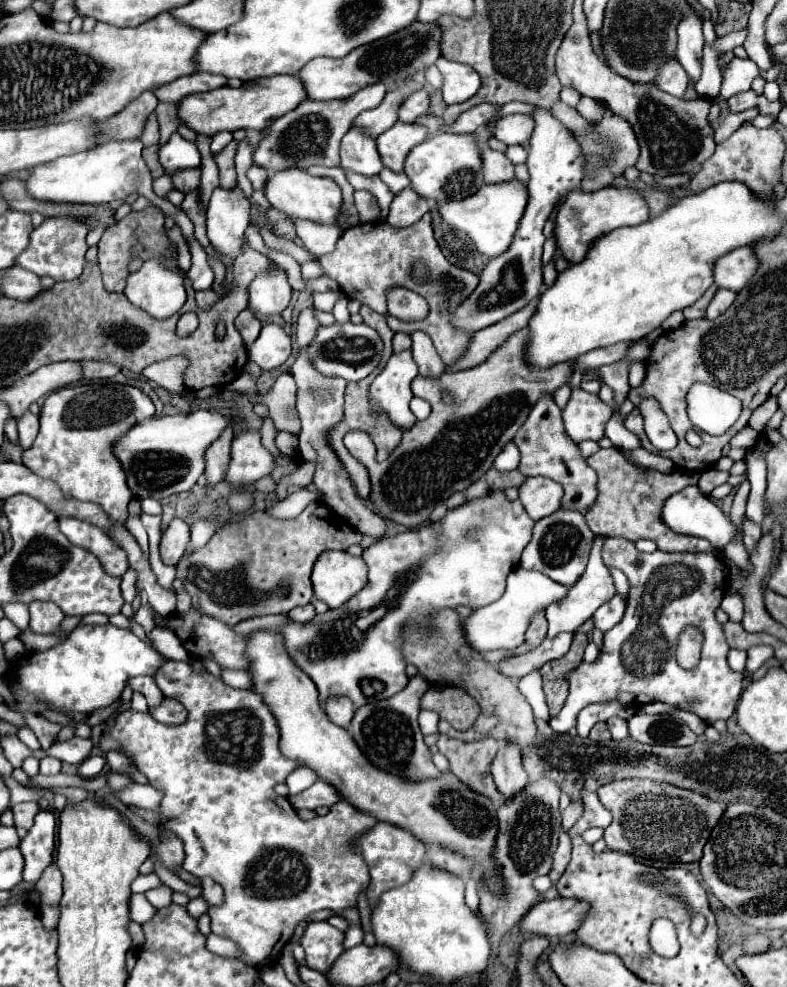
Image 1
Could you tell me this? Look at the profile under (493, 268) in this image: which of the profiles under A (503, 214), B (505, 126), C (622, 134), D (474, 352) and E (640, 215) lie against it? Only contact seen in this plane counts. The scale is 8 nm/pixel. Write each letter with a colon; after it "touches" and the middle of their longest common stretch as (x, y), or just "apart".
A: touches (518, 225)
B: touches (534, 127)
C: touches (585, 160)
D: touches (508, 315)
E: touches (565, 196)

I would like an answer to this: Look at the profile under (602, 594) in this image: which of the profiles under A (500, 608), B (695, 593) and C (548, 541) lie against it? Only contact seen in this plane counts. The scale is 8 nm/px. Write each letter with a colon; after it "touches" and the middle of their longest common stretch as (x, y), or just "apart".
A: touches (558, 601)
B: touches (601, 556)
C: touches (586, 563)

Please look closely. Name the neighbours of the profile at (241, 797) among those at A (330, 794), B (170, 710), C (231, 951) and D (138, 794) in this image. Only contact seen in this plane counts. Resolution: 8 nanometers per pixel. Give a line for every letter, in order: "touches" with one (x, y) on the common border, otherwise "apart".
A: touches (291, 804)
B: touches (172, 724)
C: touches (230, 940)
D: touches (154, 807)

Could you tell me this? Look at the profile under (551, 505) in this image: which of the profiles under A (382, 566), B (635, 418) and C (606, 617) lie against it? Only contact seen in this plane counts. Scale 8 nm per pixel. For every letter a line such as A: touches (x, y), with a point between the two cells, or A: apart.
A: touches (526, 510)
B: apart
C: apart

